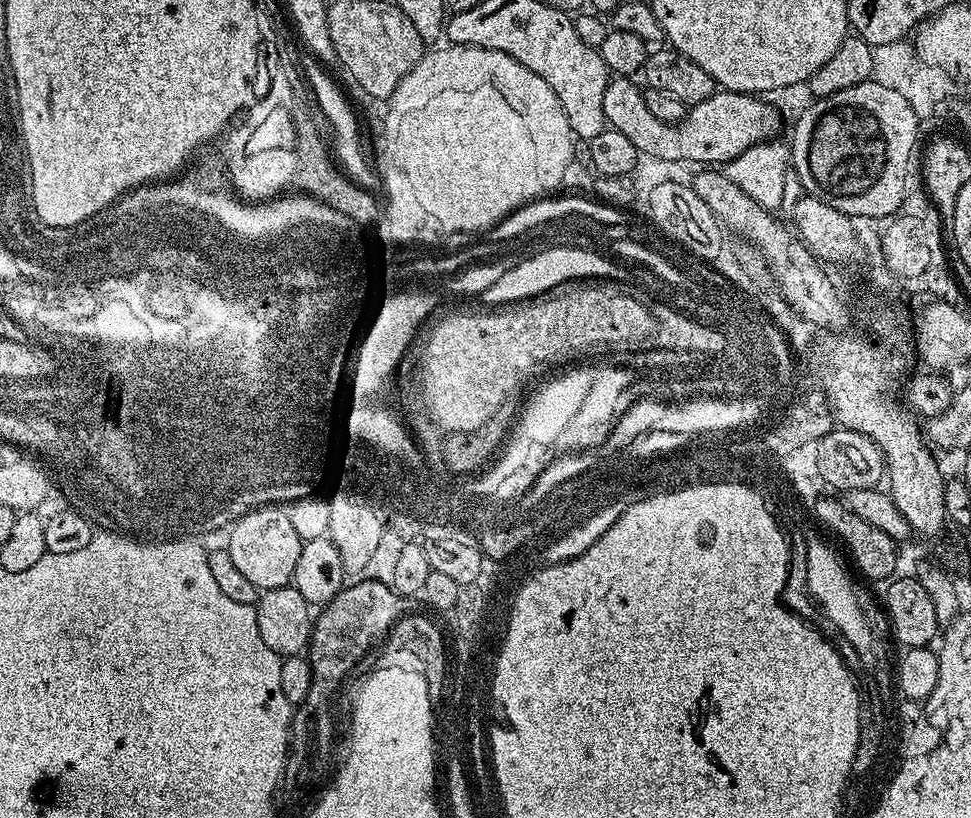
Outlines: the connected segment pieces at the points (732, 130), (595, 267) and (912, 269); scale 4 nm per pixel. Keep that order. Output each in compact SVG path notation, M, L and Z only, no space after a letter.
M612 76L602 98L602 110L608 119L608 127L618 130L618 134L626 134L626 138L630 138L645 157L693 160L700 164L696 166L723 166L750 146L765 144L781 135L779 110L759 95L718 90L706 98L706 102L691 105L683 120L667 124L658 122L658 118L646 110L644 93L639 87L636 89L636 82L626 76Z
M552 246L548 250L536 253L533 258L526 258L518 264L513 263L499 280L481 293L480 300L486 303L483 305L491 308L535 298L568 281L609 280L629 283L634 276L633 271L623 263L612 260L598 252L578 246Z
M909 191L894 214L883 217L880 228L880 252L884 255L883 267L896 268L900 276L920 276L928 264L940 260L940 251L946 248L946 240L940 237L940 211L933 206L923 191Z

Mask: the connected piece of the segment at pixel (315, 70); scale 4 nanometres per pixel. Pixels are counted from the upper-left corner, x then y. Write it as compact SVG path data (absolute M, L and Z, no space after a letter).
M309 52L303 53L303 55L301 60L298 60L298 64L311 95L315 96L321 112L332 128L334 134L332 149L337 164L340 166L341 171L345 172L355 184L368 191L376 192L382 187L383 177L380 175L379 169L373 164L373 161L371 164L364 152L362 138L357 134L358 118L351 104L346 100L345 92L329 73L331 71L315 55Z

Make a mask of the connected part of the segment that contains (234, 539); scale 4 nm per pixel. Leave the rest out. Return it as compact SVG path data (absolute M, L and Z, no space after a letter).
M267 506L246 513L227 529L229 534L230 562L258 590L286 588L292 584L292 575L298 566L301 538L294 530L288 517L289 509L284 506Z

